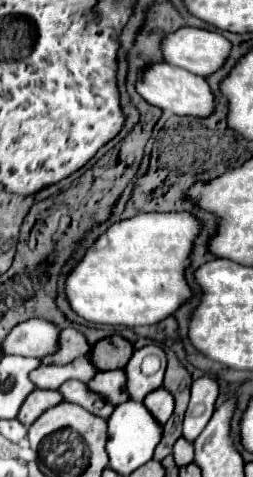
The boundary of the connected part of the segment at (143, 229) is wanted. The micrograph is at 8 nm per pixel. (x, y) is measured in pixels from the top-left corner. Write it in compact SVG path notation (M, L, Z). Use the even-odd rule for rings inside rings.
M142 213L112 223L68 273L64 289L68 305L88 323L154 325L172 315L190 295L184 281L186 257L200 223L192 213Z

